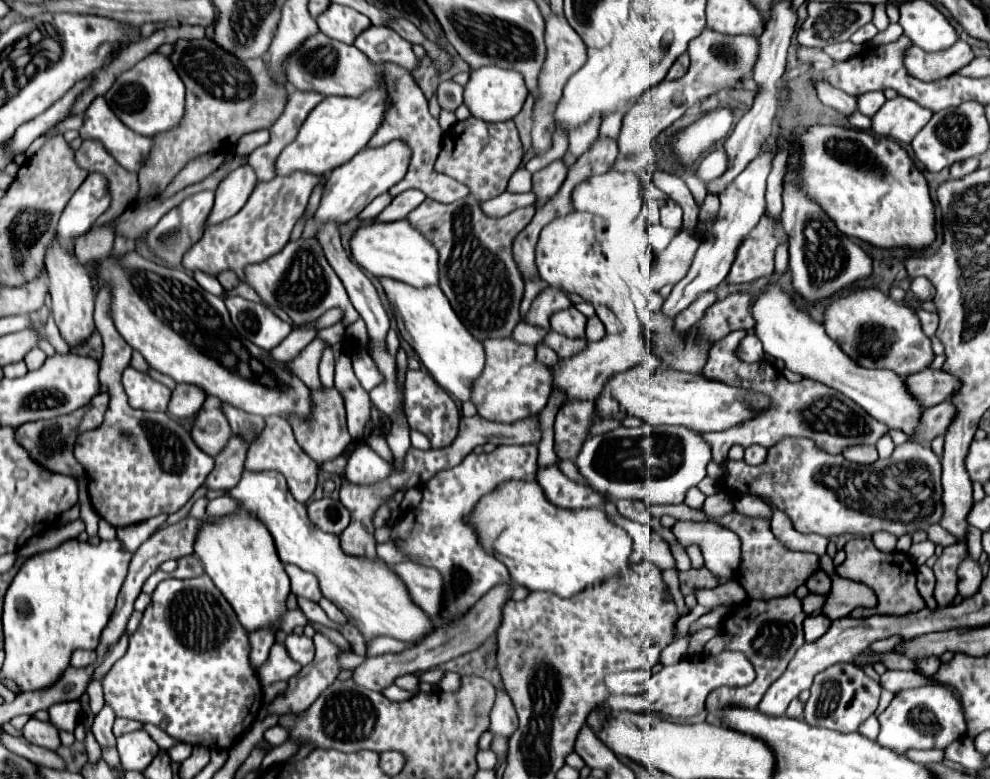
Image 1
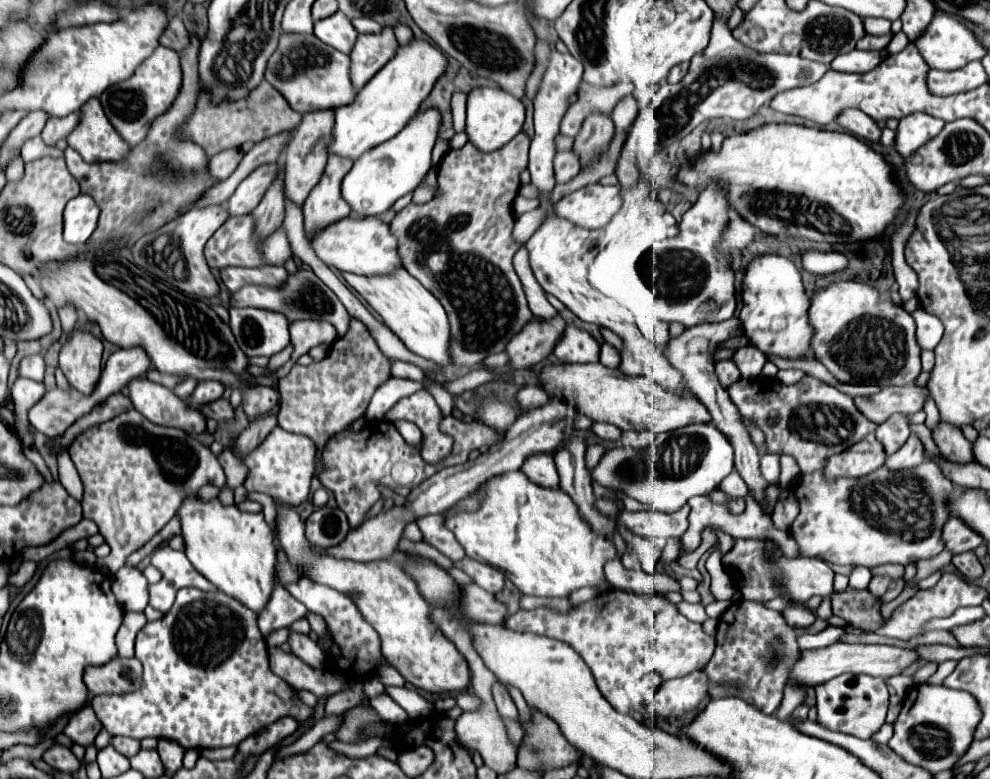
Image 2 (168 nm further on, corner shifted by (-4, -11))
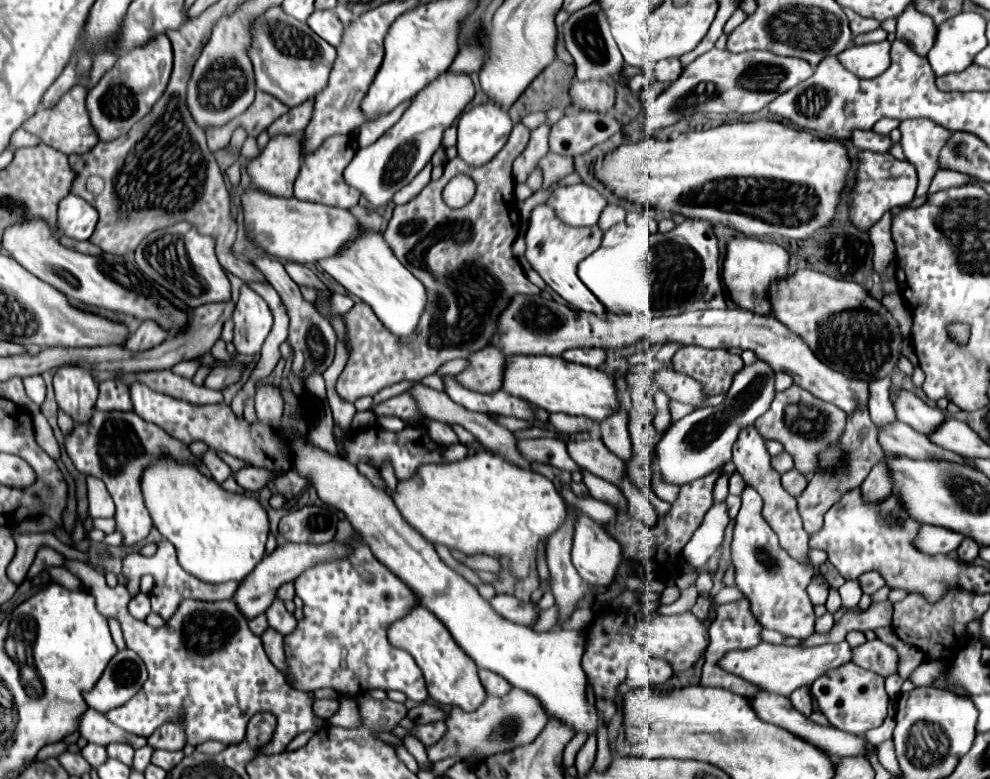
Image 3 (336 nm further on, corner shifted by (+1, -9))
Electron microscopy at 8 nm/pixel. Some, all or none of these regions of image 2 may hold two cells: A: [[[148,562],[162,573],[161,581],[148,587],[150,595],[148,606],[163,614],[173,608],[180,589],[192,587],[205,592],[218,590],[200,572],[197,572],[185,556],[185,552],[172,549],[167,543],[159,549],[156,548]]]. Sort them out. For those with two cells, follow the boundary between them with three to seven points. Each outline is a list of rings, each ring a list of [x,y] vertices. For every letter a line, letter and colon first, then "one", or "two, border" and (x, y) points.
A: one

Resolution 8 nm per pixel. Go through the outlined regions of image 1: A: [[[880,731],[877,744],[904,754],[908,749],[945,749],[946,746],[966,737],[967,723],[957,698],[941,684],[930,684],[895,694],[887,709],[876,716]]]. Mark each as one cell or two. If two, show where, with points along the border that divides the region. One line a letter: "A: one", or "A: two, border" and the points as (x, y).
A: one

